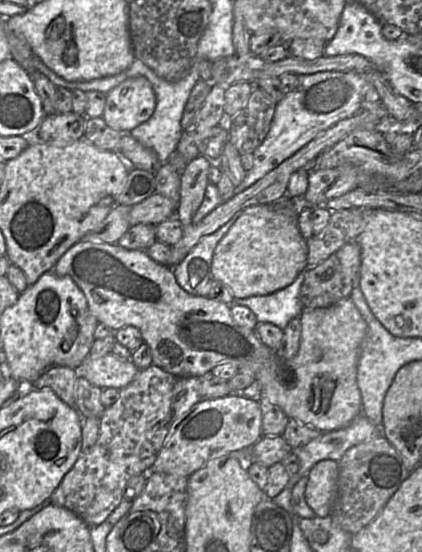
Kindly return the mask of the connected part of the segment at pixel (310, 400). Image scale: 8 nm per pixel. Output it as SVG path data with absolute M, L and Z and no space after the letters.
M79 241L71 246L56 262L51 271L58 277L70 276L76 285L81 289L86 297L88 311L98 321L109 327L113 331L117 331L126 326L136 327L144 340L150 347L152 355L152 364L161 368L175 376L181 377L202 377L211 372L213 368L221 363L235 364L239 369L249 367L256 376L256 380L262 386L272 386L275 391L275 399L277 404L285 412L289 419L295 419L302 424L313 427L321 433L335 431L351 424L359 415L363 414L362 398L357 384L357 366L360 355L361 344L367 332L367 323L361 315L360 311L350 298L343 298L331 306L325 308L303 308L300 315L301 322L301 338L300 346L297 354L292 359L281 359L277 357L275 351L267 347L256 334L256 330L250 330L240 327L232 318L229 306L223 302L212 300L206 297L194 296L183 290L177 283L172 268L158 264L151 260L144 250L128 250L117 243L107 244L105 242Z

